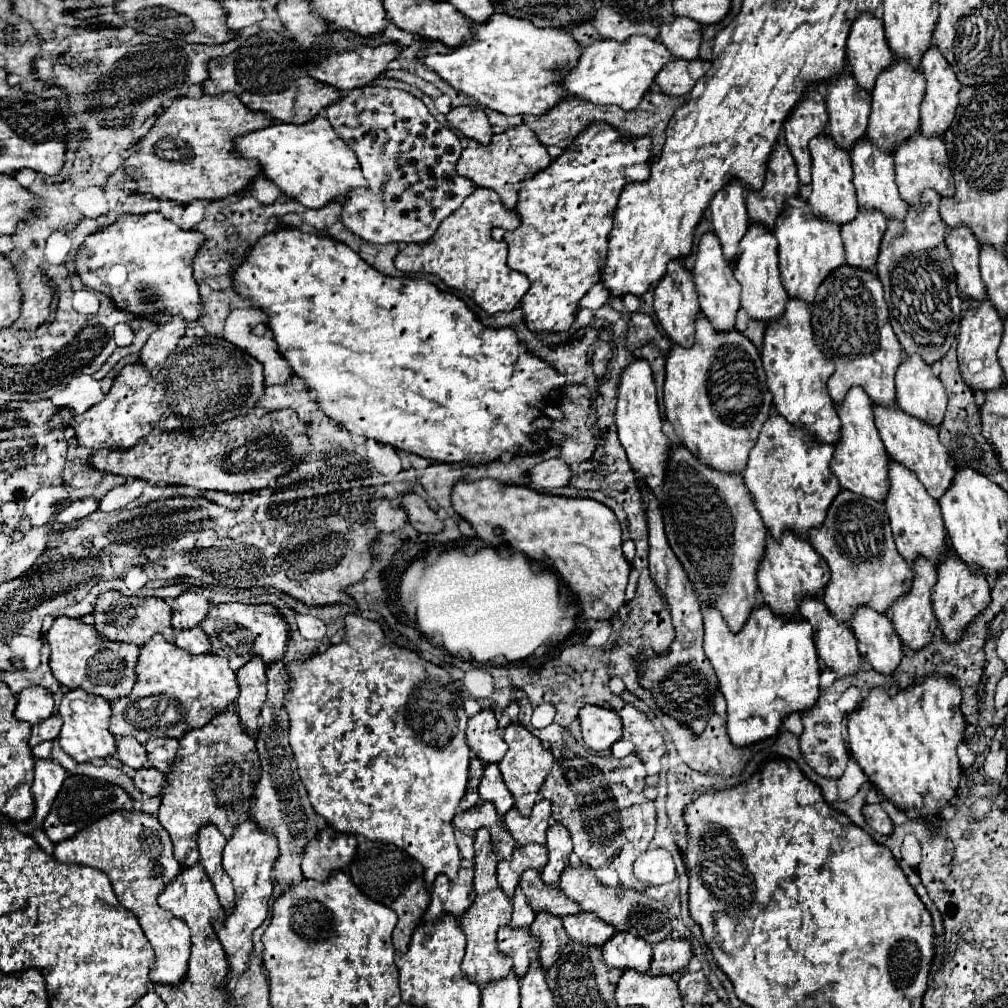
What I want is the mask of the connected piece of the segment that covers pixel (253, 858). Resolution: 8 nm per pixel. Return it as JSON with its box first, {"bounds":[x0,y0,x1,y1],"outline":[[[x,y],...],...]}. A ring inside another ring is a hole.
{"bounds":[215,820,279,982],"outline":[[[245,820],[229,838],[225,852],[223,852],[223,868],[227,870],[229,878],[233,880],[235,886],[235,910],[231,910],[225,920],[215,920],[215,932],[217,938],[229,958],[229,974],[227,974],[227,982],[231,982],[235,976],[243,974],[249,968],[249,952],[253,948],[251,942],[251,934],[255,928],[259,928],[263,924],[263,920],[267,918],[267,904],[269,898],[273,894],[273,880],[271,880],[271,872],[273,872],[273,864],[275,858],[279,856],[277,850],[277,842],[273,840],[275,836],[259,830],[257,826],[253,826],[251,820]]]}

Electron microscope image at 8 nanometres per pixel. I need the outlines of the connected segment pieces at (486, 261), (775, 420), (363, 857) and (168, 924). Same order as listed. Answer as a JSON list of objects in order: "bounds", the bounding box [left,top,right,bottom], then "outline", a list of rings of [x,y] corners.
[{"bounds":[395,188,527,314],"outline":[[[477,188],[461,208],[445,218],[435,236],[425,244],[407,244],[395,258],[401,272],[437,274],[449,288],[457,288],[473,298],[487,314],[511,312],[527,294],[527,276],[507,266],[507,244],[491,238],[493,228],[517,228],[521,222],[515,210],[507,210],[495,190]]]},{"bounds":[743,414,841,540],"outline":[[[779,414],[769,416],[769,420],[763,424],[759,440],[749,452],[743,480],[767,532],[775,540],[779,540],[785,530],[807,538],[811,528],[823,526],[829,504],[841,492],[839,480],[829,468],[831,456],[833,446],[815,442],[811,434],[807,434],[803,428],[791,426]]]},{"bounds":[349,838,431,952],"outline":[[[359,838],[357,854],[353,862],[349,864],[349,876],[353,878],[355,886],[371,900],[381,902],[383,906],[391,908],[397,912],[399,922],[393,930],[393,944],[397,952],[405,952],[409,948],[409,940],[413,930],[421,924],[421,918],[431,902],[427,884],[423,880],[423,866],[411,858],[405,850],[393,846],[393,844],[383,844],[375,842],[369,838]]]},{"bounds":[53,810,191,986],"outline":[[[121,810],[111,812],[105,818],[99,818],[97,822],[79,830],[75,836],[55,844],[53,856],[59,862],[75,862],[99,868],[109,876],[119,904],[127,910],[133,910],[155,950],[155,964],[149,972],[151,982],[177,986],[177,982],[185,978],[191,952],[187,924],[157,904],[159,892],[163,886],[167,886],[167,882],[171,882],[171,878],[179,874],[181,864],[175,860],[171,838],[155,814],[125,814]]]}]

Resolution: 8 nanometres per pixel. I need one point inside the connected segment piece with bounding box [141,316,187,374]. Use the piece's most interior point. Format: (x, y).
(161, 343)

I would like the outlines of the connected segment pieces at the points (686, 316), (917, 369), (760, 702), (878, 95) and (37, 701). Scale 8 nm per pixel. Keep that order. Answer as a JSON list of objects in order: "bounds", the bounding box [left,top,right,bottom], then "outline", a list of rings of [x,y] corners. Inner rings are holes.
[{"bounds":[655,260,701,348],"outline":[[[679,260],[669,262],[667,266],[667,276],[657,284],[655,288],[655,314],[659,318],[659,324],[667,332],[667,336],[677,342],[683,348],[691,348],[695,340],[695,320],[701,314],[699,310],[699,300],[695,294],[695,284],[691,272],[687,272]]]},{"bounds":[897,358,947,426],"outline":[[[907,358],[897,370],[897,406],[929,426],[943,424],[947,394],[941,380],[919,358]]]},{"bounds":[703,606,821,746],"outline":[[[761,606],[759,610],[751,612],[745,628],[739,634],[731,634],[719,610],[707,608],[703,652],[707,660],[713,664],[721,682],[721,692],[727,700],[727,734],[733,746],[751,746],[775,736],[789,714],[811,710],[811,706],[815,706],[819,698],[821,666],[815,652],[813,630],[803,618],[793,620],[775,618],[775,614],[771,614],[767,606]]]},{"bounds":[867,60,925,152],"outline":[[[895,60],[893,66],[883,70],[873,88],[871,100],[871,116],[867,126],[867,138],[871,144],[881,148],[883,152],[895,152],[899,144],[909,140],[913,134],[919,132],[919,108],[925,96],[925,78],[919,70],[913,70],[907,62]]]},{"bounds":[15,686,53,724],"outline":[[[29,686],[17,698],[19,698],[15,708],[17,720],[39,724],[53,714],[53,694],[41,686]]]}]

